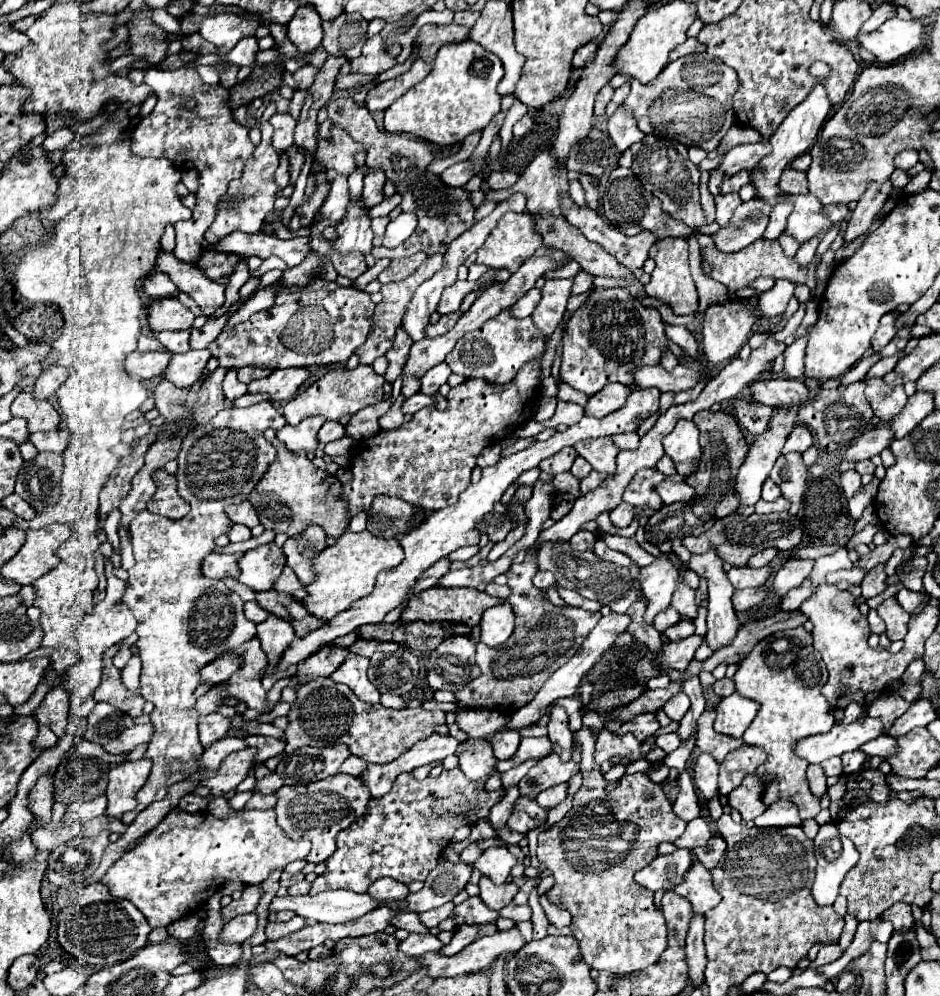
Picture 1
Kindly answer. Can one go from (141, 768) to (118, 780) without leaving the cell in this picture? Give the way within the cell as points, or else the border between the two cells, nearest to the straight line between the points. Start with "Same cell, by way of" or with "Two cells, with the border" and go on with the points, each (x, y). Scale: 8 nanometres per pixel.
Same cell, by way of (132, 776)

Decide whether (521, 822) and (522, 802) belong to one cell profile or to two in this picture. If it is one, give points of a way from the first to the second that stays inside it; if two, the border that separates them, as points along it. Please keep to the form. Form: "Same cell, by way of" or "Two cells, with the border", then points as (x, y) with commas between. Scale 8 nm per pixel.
Two cells, with the border (513, 813), (526, 812), (532, 815), (534, 819), (538, 819), (540, 821)

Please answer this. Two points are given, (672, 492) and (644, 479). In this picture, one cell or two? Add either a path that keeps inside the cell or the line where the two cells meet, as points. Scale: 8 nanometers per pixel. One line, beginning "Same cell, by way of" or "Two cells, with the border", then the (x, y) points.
Two cells, with the border (664, 505), (661, 495), (656, 491), (656, 487), (663, 480), (666, 479), (669, 479), (670, 481), (676, 483), (685, 481)

